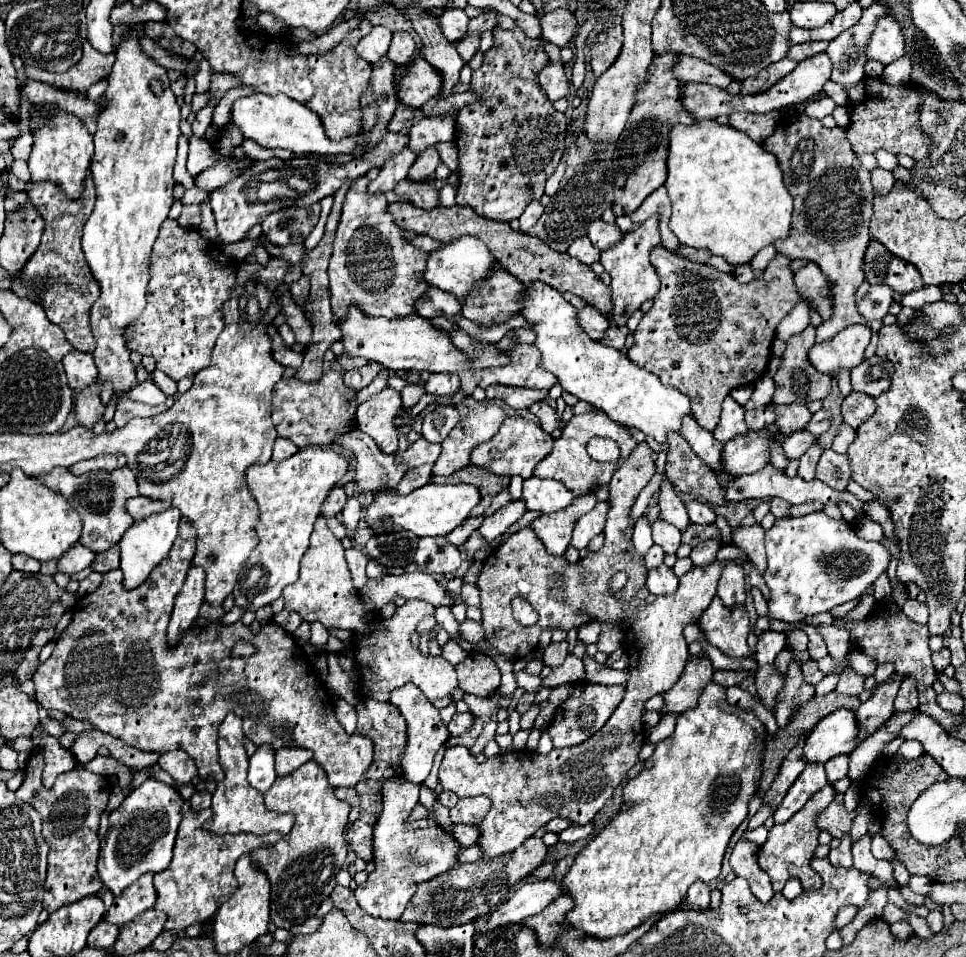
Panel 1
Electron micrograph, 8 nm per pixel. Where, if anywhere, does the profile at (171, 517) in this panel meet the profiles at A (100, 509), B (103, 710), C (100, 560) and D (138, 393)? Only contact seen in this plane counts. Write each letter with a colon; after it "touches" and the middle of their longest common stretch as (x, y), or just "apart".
A: touches (125, 531)
B: touches (154, 566)
C: touches (119, 555)
D: apart

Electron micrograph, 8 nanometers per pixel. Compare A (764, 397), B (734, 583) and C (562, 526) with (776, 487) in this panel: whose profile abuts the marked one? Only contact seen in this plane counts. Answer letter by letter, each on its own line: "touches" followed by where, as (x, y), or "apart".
A: apart
B: apart
C: apart

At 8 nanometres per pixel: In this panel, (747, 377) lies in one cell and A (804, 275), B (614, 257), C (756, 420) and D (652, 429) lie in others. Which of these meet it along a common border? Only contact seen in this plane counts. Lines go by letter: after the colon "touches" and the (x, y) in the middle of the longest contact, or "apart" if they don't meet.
A: touches (797, 289)
B: touches (655, 270)
C: apart
D: touches (663, 382)

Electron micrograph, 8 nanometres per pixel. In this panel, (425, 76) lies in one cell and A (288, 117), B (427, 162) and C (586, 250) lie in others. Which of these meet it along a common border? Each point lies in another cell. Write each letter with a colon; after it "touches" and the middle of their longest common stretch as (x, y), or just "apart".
A: apart
B: apart
C: apart

